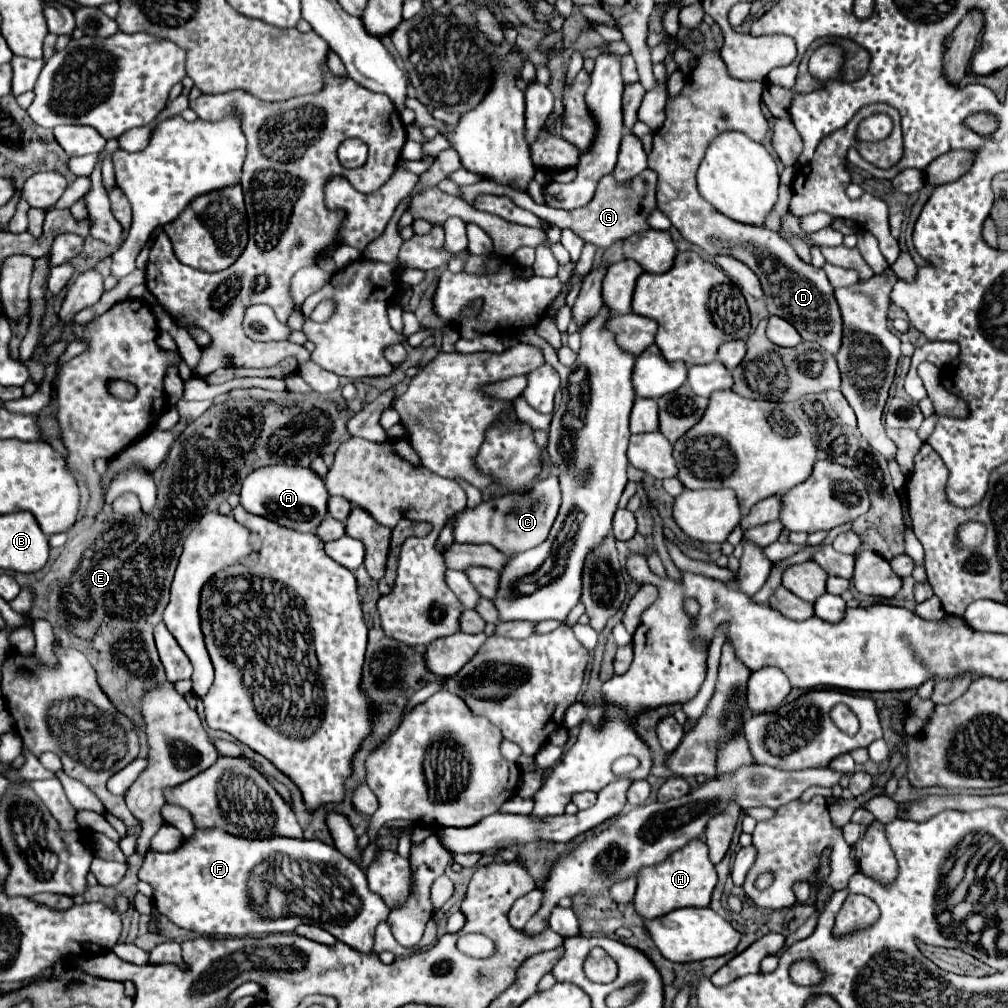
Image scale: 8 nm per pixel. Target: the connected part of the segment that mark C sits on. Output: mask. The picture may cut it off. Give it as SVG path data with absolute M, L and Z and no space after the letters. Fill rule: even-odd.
M552 472L546 480L538 480L530 496L498 496L490 502L482 502L476 508L464 508L456 512L448 522L452 524L454 542L472 542L472 544L492 544L508 558L524 550L538 546L546 540L554 518L560 508L560 486L558 474Z

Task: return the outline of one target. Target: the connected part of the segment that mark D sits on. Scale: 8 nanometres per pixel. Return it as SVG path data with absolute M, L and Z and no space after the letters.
M706 50L698 58L698 66L690 72L690 76L688 76L682 92L678 94L678 98L668 98L666 120L664 120L662 128L654 132L654 148L648 154L648 168L658 174L658 192L656 192L658 208L670 218L672 226L678 228L678 232L688 242L700 246L710 256L728 254L728 256L742 260L746 266L750 266L754 270L754 274L760 278L760 284L762 284L762 290L766 296L766 304L768 304L768 312L788 320L800 332L800 336L804 340L818 342L830 354L838 354L838 348L842 346L842 314L840 314L838 302L834 298L834 290L832 290L824 270L802 262L796 256L796 252L790 248L790 244L786 240L782 240L782 236L778 236L776 232L772 232L764 226L738 224L738 222L722 216L710 202L706 202L700 196L700 192L696 188L696 170L702 162L706 146L710 144L710 140L716 134L720 134L724 130L740 130L756 142L764 140L770 126L768 126L768 120L764 118L762 108L760 108L760 94L762 94L760 82L738 80L738 78L732 78L728 74L728 68L726 68L720 52L708 52Z

